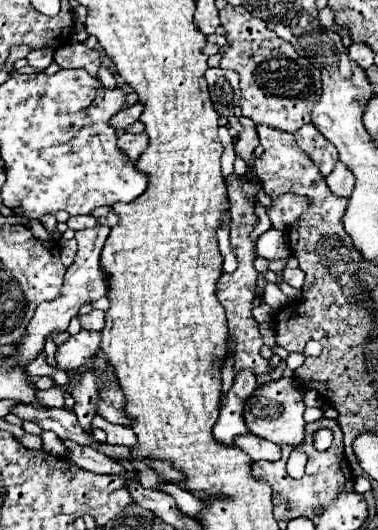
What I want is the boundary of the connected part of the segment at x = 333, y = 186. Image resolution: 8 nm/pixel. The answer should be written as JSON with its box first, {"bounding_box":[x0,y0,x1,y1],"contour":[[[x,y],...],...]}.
{"bounding_box":[325,162,353,198],"contour":[[[337,162],[337,164],[335,164],[335,170],[333,170],[325,180],[327,180],[327,186],[329,186],[329,190],[331,190],[333,194],[345,196],[345,198],[351,196],[353,178],[351,178],[351,172],[347,170],[347,166],[343,166],[343,162]]]}

